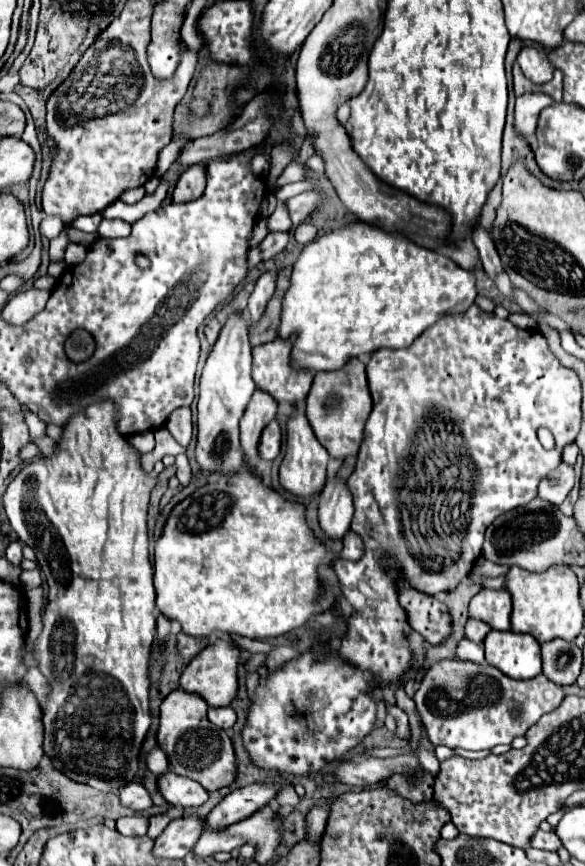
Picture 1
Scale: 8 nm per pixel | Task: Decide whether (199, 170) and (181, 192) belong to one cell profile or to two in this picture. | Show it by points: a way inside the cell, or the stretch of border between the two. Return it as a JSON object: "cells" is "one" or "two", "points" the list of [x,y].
{"cells":"one","points":[[186,177]]}

